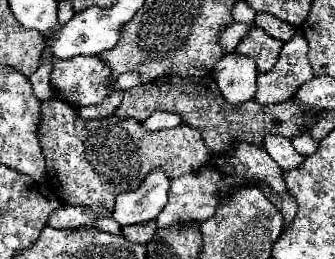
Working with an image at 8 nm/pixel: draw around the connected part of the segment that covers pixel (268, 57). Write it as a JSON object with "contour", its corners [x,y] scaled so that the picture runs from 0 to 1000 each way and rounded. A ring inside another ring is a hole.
{"contour":[[[758,108],[728,147],[728,162],[716,162],[716,178],[704,185],[704,208],[752,224],[764,239],[770,278],[800,278],[824,247],[836,193],[842,193],[842,162],[836,154],[800,139],[776,108]]]}

